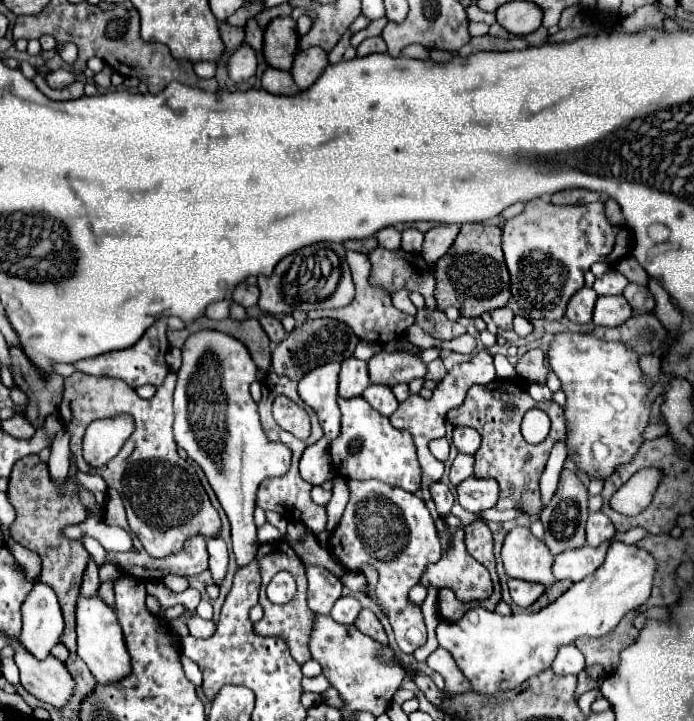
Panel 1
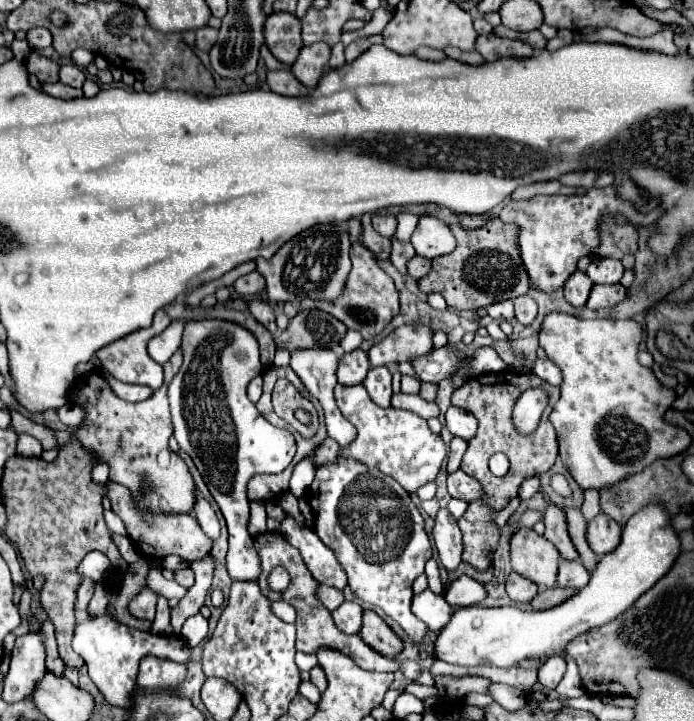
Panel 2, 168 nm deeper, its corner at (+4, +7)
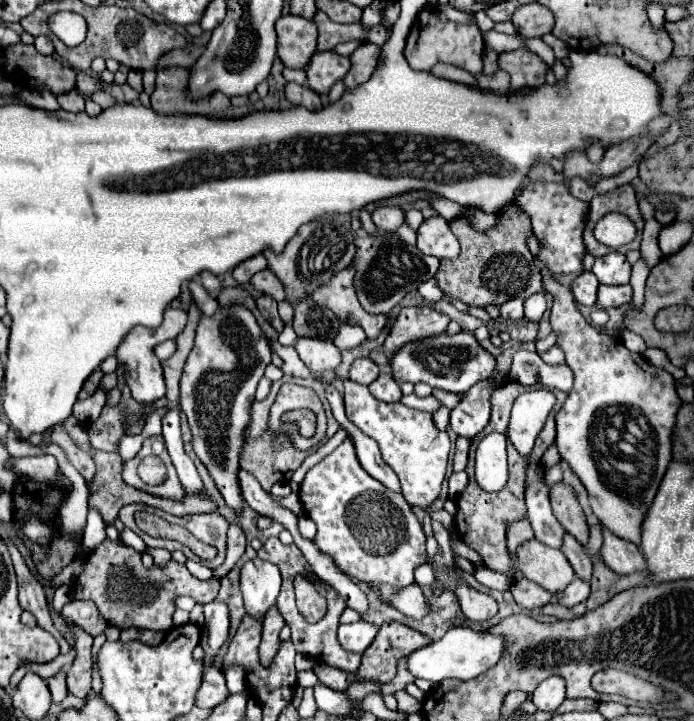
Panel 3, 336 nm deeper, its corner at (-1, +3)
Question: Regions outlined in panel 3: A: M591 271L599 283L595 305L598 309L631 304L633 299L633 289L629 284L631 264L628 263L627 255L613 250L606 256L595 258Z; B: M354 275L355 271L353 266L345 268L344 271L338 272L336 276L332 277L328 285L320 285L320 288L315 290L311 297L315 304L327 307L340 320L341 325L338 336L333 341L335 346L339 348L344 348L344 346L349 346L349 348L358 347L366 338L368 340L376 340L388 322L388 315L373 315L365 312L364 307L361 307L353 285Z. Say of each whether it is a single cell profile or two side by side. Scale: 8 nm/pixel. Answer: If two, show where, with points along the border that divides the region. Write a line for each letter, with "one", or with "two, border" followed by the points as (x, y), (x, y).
A: two, border (628, 283), (613, 285), (599, 285)
B: two, border (341, 323), (358, 325), (367, 337)

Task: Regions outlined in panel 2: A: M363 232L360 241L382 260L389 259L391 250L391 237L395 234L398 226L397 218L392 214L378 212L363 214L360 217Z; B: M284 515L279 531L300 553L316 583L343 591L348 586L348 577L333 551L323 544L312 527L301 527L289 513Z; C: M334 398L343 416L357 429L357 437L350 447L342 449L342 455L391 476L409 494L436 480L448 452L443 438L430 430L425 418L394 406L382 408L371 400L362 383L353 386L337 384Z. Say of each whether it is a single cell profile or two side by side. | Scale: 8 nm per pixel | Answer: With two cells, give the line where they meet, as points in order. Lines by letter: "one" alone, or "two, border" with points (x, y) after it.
A: two, border (372, 215), (371, 225), (389, 239)
B: one
C: one

